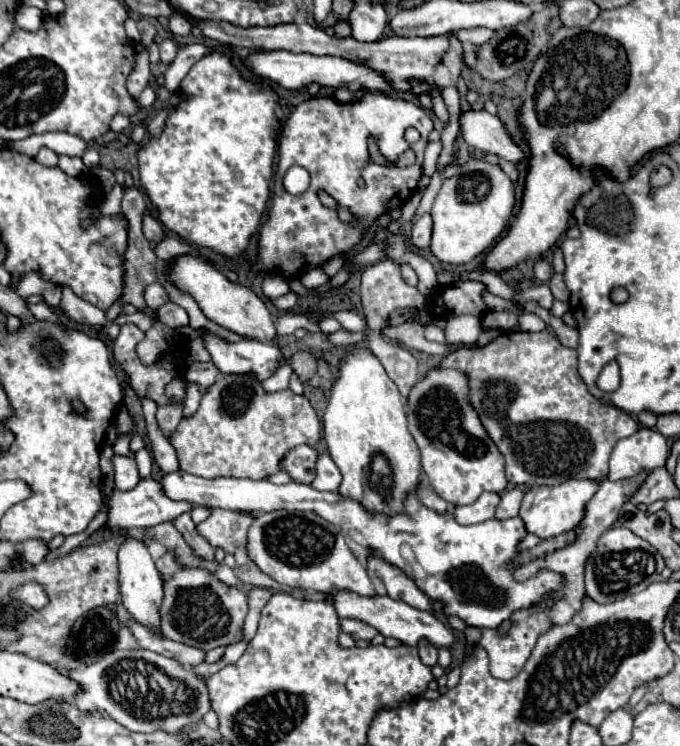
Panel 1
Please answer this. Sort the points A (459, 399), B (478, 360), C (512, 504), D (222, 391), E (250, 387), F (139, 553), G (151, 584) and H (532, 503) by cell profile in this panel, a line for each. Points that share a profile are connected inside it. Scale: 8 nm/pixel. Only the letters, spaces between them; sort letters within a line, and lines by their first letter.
A
B
C
D E
F G
H

